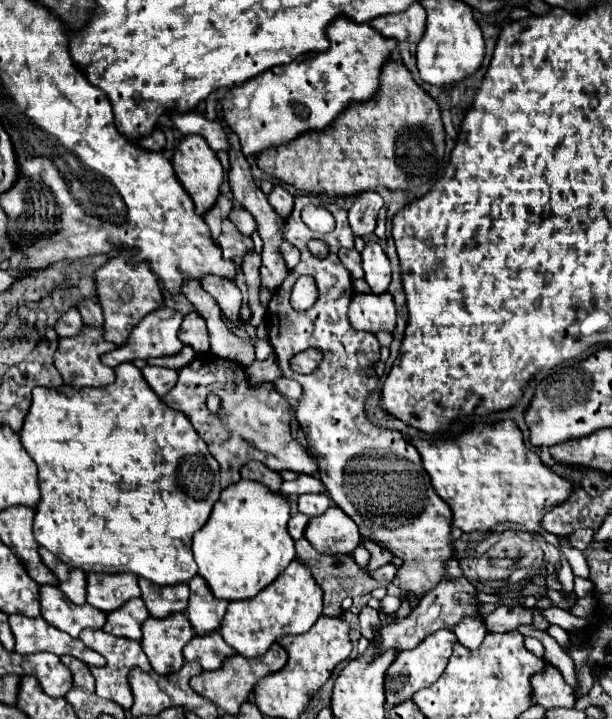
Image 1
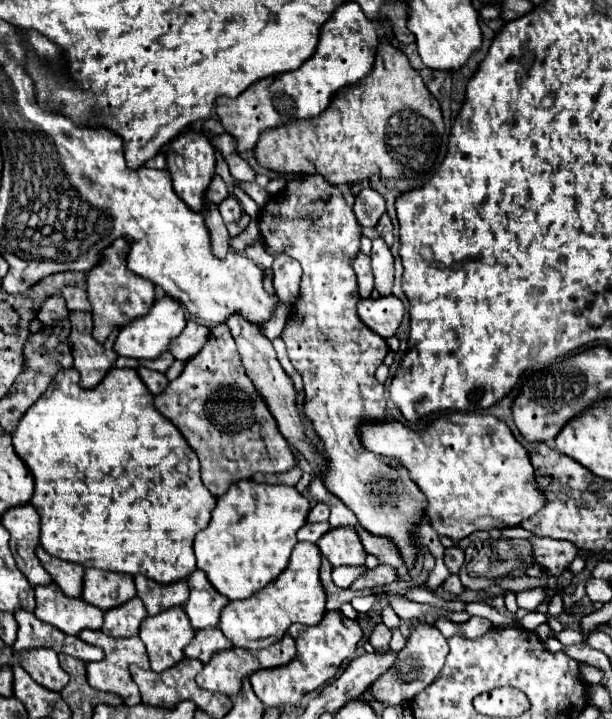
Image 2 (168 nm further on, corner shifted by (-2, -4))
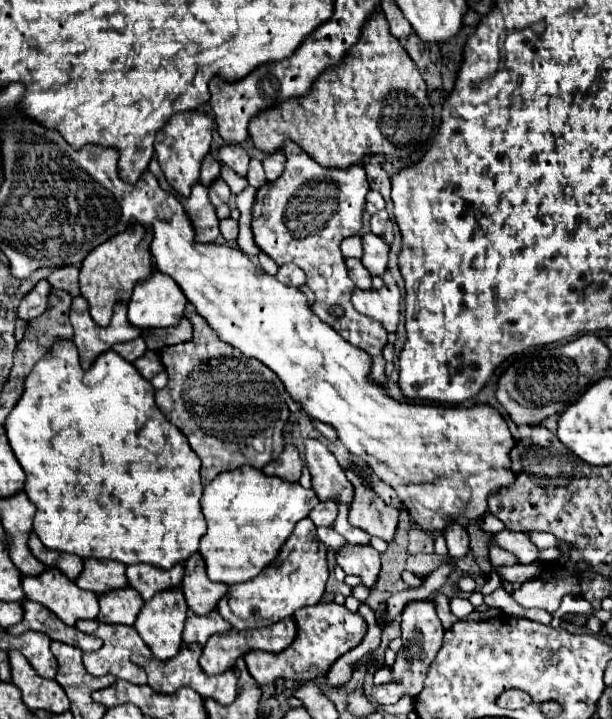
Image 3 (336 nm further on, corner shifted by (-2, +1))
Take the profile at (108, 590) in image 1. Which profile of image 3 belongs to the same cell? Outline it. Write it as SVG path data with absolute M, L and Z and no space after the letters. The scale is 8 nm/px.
M84 559L84 569L78 575L76 585L96 595L108 593L112 589L122 589L128 585L124 569L124 563L114 563L108 559Z

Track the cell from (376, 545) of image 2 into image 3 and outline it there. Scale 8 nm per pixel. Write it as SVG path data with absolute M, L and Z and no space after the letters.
M348 477L356 489L356 497L350 505L348 521L354 527L364 529L370 535L382 537L384 541L392 541L398 525L398 509L390 507L382 501L382 497L370 489L358 477Z

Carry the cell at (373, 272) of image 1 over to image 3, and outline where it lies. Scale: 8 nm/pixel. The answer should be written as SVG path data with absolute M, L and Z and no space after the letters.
M366 233L362 235L362 247L364 247L364 255L362 255L362 265L370 271L370 275L382 275L386 271L386 263L388 263L388 251L390 247L384 243L384 239L380 239L374 233Z

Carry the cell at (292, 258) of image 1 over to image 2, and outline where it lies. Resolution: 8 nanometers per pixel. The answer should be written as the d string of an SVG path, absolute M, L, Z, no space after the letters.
M274 256L274 264L272 264L272 282L276 288L276 296L284 302L284 304L292 304L296 294L298 294L298 286L300 286L300 264L298 260L294 260L292 256Z

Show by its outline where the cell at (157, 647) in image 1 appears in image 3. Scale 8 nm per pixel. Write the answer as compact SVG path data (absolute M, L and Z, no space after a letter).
M176 587L176 589L170 589L170 591L160 591L150 601L146 601L142 605L142 611L136 617L134 627L140 633L140 637L146 641L146 645L150 647L152 655L160 661L166 661L166 659L174 657L182 647L182 629L184 629L186 617L188 617L186 599L182 595L182 589Z

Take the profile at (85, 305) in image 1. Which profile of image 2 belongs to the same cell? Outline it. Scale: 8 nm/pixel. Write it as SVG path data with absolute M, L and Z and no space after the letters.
M66 286L62 290L62 296L64 296L66 304L68 304L68 310L72 310L72 312L74 310L82 310L82 312L90 312L92 310L86 292L82 288L78 288L78 286Z

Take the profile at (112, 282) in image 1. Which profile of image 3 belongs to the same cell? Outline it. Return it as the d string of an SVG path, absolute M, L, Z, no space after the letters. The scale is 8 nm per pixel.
M136 223L134 227L128 227L124 233L118 233L100 247L96 247L82 261L80 295L88 301L90 315L100 327L106 327L110 323L114 303L120 301L128 303L134 285L152 275L152 257L148 251L148 243L150 243L150 231L146 231L144 227L140 227L140 223Z

